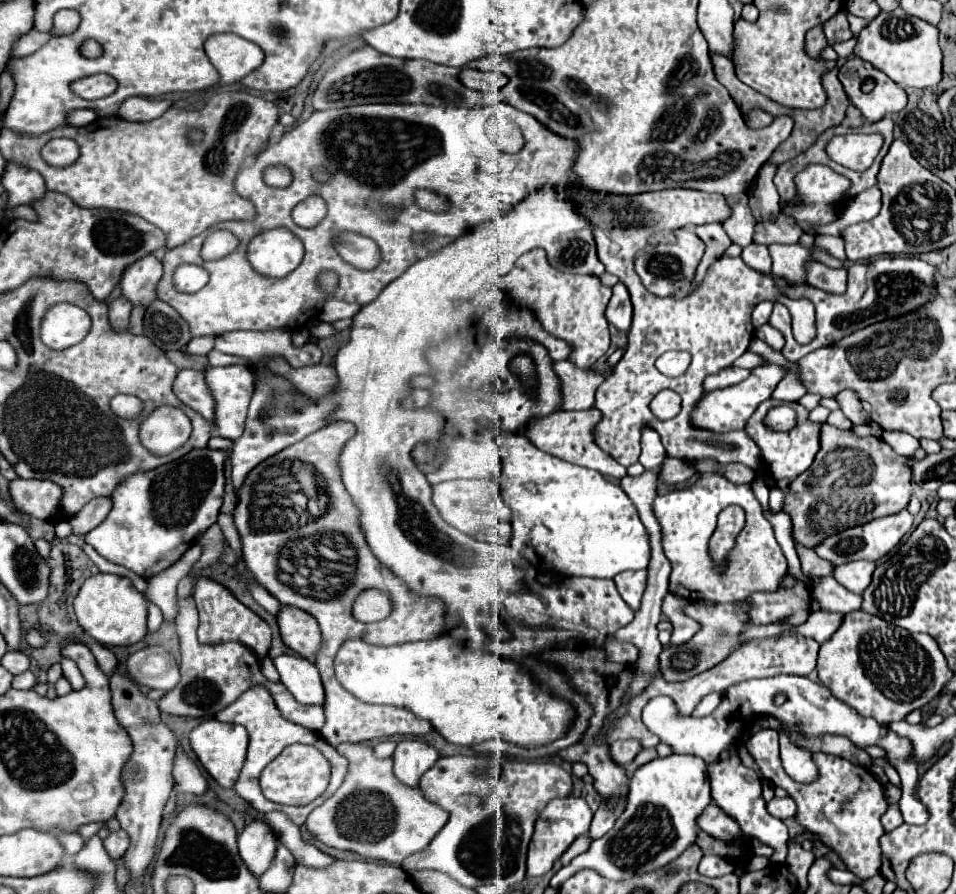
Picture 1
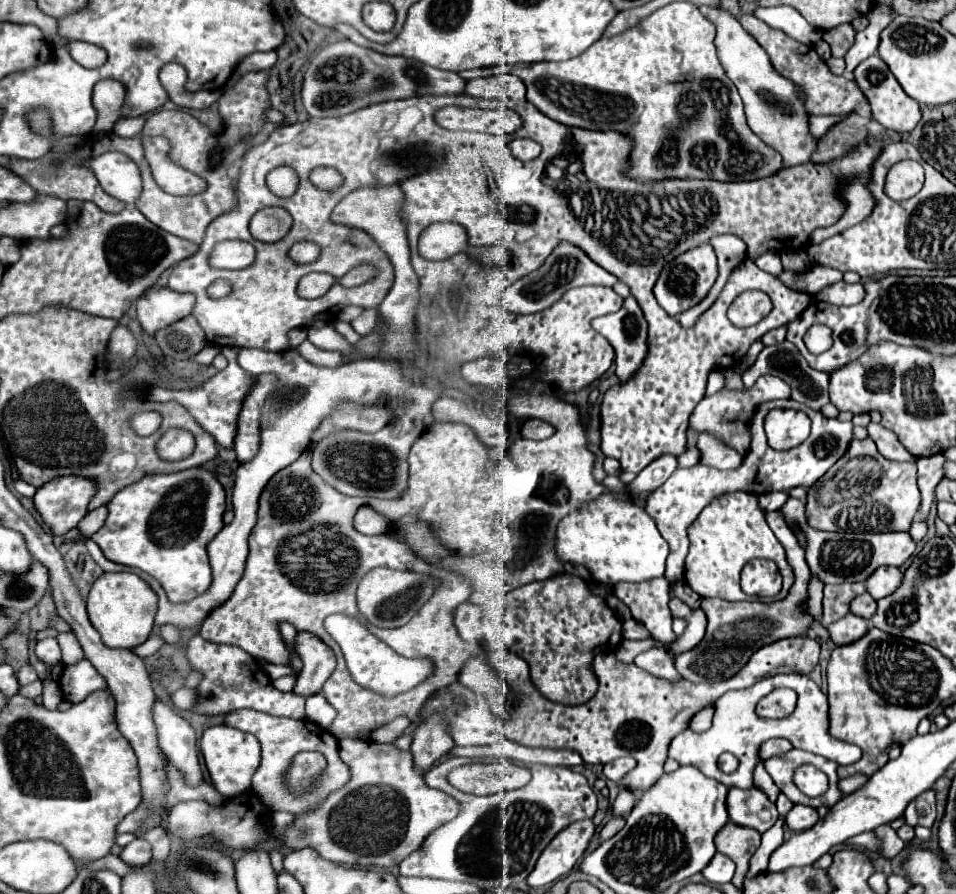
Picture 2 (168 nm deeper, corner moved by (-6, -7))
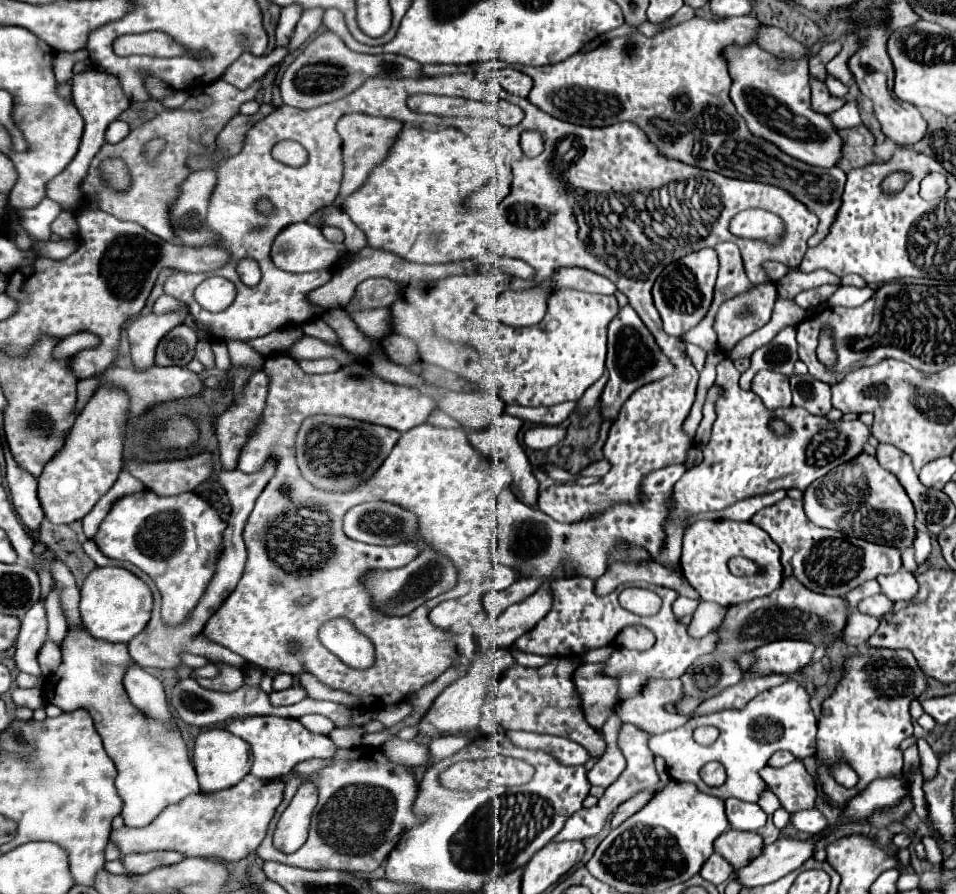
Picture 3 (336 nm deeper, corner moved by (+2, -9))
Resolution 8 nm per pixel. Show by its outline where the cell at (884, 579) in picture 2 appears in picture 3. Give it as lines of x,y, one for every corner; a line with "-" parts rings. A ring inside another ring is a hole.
899,570
899,572
887,574
887,576
877,576
877,582
881,586
881,594
893,602
909,600
911,596
917,594
915,576
907,570

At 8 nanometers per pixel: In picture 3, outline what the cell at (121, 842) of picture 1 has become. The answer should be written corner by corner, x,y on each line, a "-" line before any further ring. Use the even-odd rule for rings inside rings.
137,852
137,854
125,854
121,856
121,862
125,866
125,870
129,870
131,874
145,874
157,866
163,864
177,864
181,862
185,856
179,852

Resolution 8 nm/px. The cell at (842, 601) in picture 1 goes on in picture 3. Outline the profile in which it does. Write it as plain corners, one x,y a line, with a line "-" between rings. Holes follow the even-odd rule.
875,594
875,596
869,596
869,598
861,600
857,608
863,614
881,618
885,612
889,612
889,608
893,608
893,602
891,600
885,600
885,596
881,596
881,594

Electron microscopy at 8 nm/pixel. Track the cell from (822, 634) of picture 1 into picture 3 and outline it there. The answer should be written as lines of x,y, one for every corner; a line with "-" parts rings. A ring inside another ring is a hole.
853,610
847,618
847,624
845,624
839,640
849,646
863,646
869,640
869,636
877,630
877,624
879,624
879,618
865,616
865,614

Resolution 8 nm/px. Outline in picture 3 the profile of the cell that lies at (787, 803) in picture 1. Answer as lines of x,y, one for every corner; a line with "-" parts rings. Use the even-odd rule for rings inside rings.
813,808
813,810
801,810
801,812
795,812
791,816
791,824
795,830
799,832
807,832
807,834
817,834
821,832
825,826
827,826
827,820
825,816

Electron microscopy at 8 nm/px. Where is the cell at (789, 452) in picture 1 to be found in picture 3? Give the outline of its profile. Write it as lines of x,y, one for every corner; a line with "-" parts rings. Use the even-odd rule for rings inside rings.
729,358
717,364
715,386
721,388
721,394
715,402
717,420
713,424
713,436
703,448
703,462
687,468
673,486
673,498
667,504
669,518
665,524
665,542
657,558
657,564
673,572
681,560
681,532
691,516
725,510
737,500
775,492
779,488
805,490
813,480
825,476
839,464
853,460
863,450
863,444
871,434
861,420
829,422
827,418
809,414
805,408
787,406
777,408
775,412
785,412
785,422
793,428
793,432
789,436
775,436
767,428
773,412
765,408
755,392
741,390
737,386
739,376
741,374

